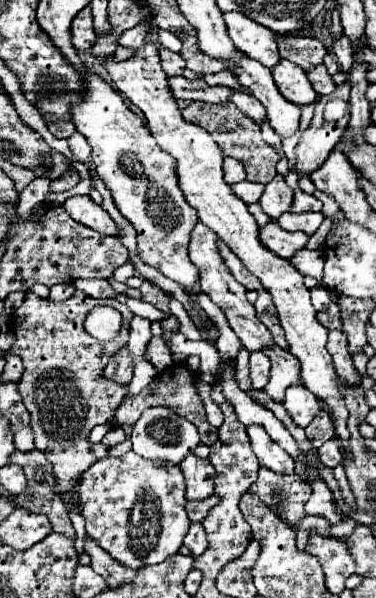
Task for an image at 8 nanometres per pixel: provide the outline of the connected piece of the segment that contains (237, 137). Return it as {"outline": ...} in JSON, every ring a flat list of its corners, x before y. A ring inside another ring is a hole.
{"outline":[[190,102,186,108,182,108,182,116,184,120,202,126,212,138,214,142,222,148,224,156,232,156,236,160,240,160,246,168,246,178,250,182,258,182,258,184,268,184,274,176,276,176,276,164,278,160,284,156,284,152,278,152,274,148,270,148,262,138,260,138,260,126,240,114,230,102,222,102,222,104,208,104,208,102]]}

